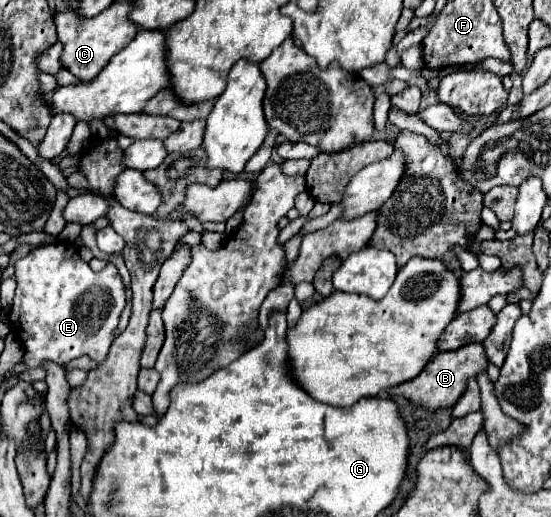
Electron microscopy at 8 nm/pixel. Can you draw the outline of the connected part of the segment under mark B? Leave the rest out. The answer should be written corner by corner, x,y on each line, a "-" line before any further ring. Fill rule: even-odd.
469,343
463,345
455,351
445,351
445,353
437,353
435,359
431,359
427,363
427,367
423,369
423,373
419,373
415,379
401,383
397,387
391,389
391,395
403,395
415,403
425,405
427,409
441,409
441,407
453,407
459,397
463,395
463,391
467,389
467,379
473,379
481,373
487,371
489,359
485,355
485,347
483,343

